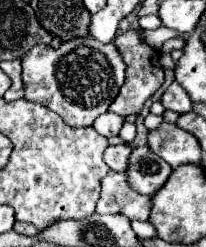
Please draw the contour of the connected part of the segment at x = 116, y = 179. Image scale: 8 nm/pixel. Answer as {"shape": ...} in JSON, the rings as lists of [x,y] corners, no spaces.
{"shape":[[[108,172],[102,182],[100,200],[96,204],[96,212],[100,214],[124,214],[130,220],[148,220],[150,210],[150,196],[134,192],[128,182],[126,174]]]}

